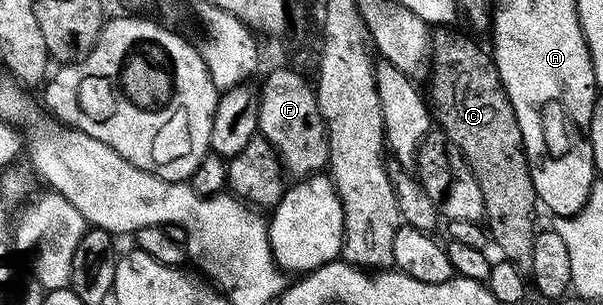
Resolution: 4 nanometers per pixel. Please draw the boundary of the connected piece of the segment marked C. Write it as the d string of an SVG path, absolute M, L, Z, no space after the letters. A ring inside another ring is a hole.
M440 27L432 33L430 101L435 112L440 112L439 128L457 150L464 152L467 168L482 187L491 240L507 260L528 271L532 267L538 232L538 202L528 170L528 156L524 154L522 131L491 52L450 30Z

